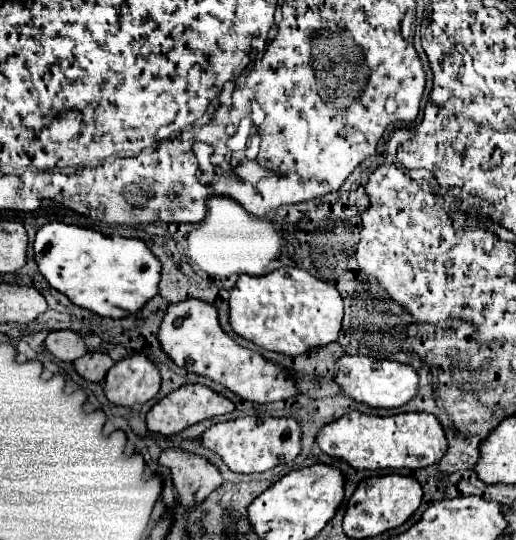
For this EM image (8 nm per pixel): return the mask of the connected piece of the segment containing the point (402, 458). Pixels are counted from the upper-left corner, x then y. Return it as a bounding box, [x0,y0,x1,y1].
[317,412,447,470]

